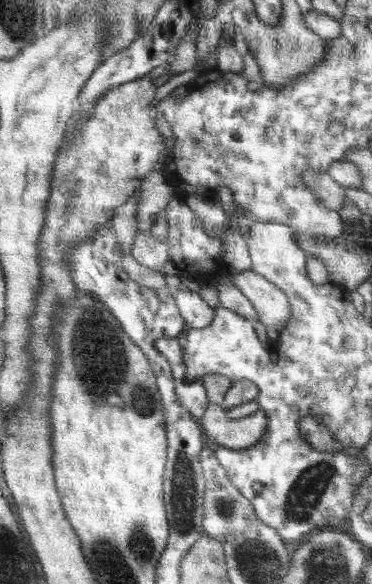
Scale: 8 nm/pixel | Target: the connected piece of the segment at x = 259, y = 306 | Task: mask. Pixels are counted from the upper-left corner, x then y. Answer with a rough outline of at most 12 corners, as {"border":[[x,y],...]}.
{"border":[[248,270],[218,280],[201,295],[253,322],[268,348],[291,317],[288,297]]}

